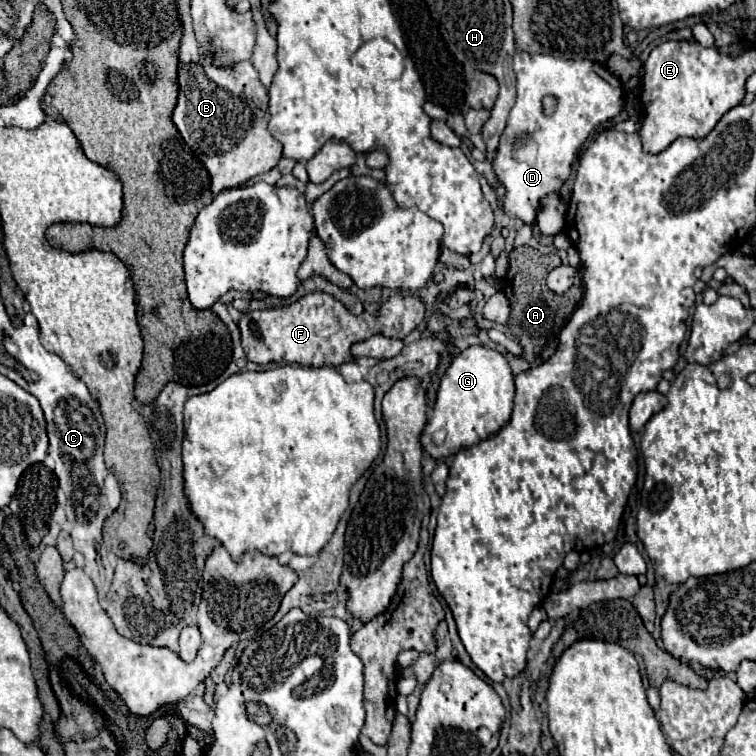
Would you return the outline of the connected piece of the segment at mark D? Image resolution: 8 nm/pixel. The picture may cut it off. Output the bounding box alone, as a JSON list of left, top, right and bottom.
[492,53,622,223]

